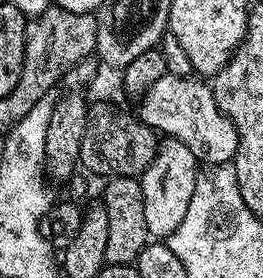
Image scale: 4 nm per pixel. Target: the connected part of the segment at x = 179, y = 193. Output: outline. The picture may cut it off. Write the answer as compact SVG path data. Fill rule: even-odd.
M169 138L158 147L157 156L151 162L151 166L139 177L143 186L150 237L168 238L181 225L183 218L187 218L187 206L191 206L191 194L195 194L198 175L198 158L182 141Z

